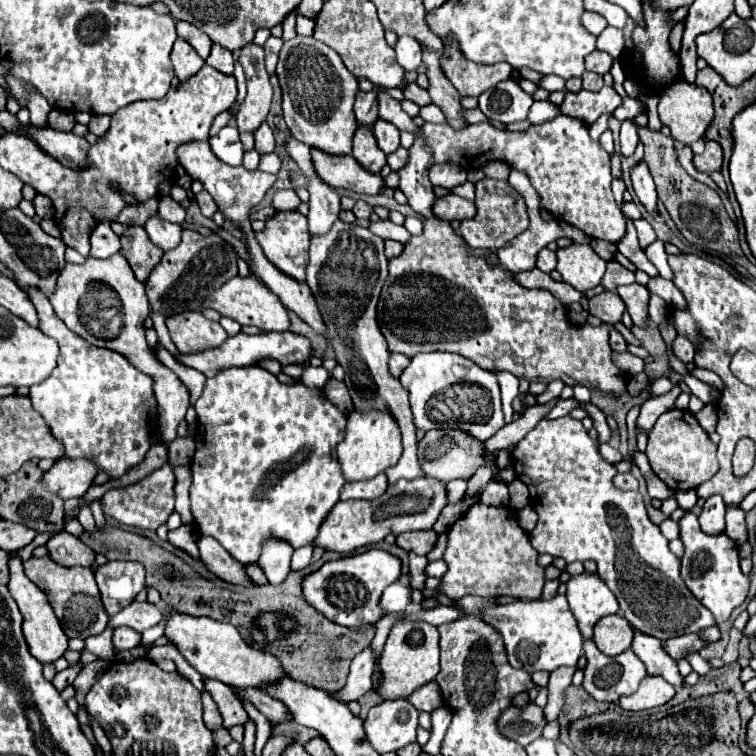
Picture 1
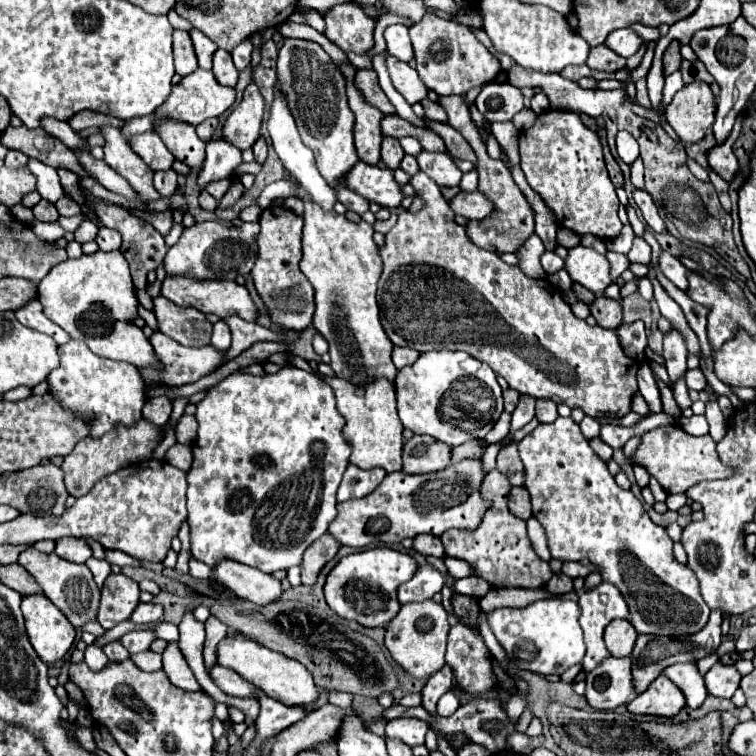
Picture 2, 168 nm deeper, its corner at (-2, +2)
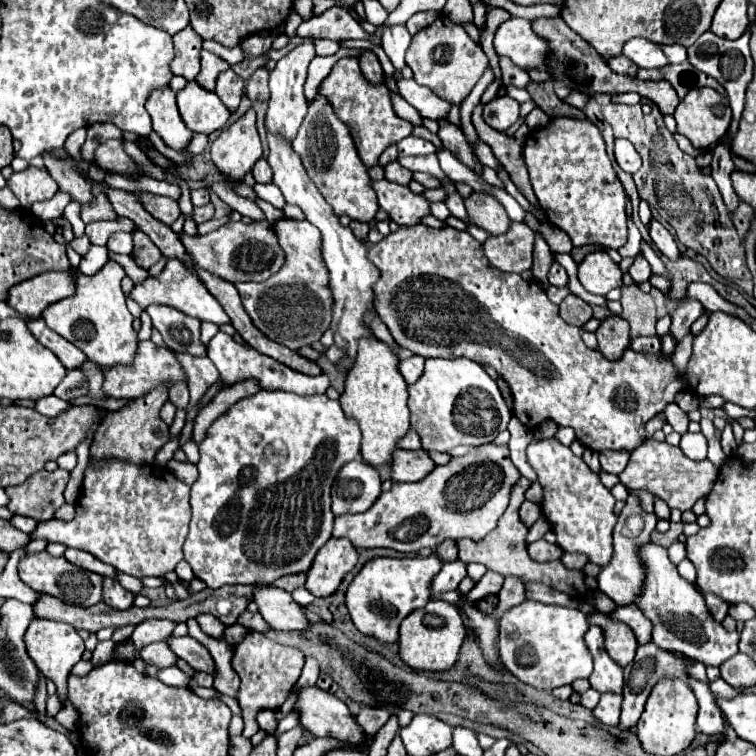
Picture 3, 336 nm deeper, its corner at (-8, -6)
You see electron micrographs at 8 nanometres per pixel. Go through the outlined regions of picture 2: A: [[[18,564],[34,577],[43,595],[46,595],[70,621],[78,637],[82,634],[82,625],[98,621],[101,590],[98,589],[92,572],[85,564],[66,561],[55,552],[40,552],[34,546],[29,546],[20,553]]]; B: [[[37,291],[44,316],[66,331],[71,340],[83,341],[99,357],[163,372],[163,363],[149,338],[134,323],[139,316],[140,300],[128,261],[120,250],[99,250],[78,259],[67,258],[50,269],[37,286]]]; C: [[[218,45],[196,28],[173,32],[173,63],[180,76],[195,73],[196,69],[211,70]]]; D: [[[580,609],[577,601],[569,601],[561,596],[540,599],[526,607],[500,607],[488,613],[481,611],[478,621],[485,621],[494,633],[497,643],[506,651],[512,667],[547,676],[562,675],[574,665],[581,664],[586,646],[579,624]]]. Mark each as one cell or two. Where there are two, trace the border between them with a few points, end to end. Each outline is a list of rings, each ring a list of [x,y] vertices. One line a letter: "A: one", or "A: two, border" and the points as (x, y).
A: one
B: one
C: two, border (189, 31), (193, 49), (199, 67)
D: one

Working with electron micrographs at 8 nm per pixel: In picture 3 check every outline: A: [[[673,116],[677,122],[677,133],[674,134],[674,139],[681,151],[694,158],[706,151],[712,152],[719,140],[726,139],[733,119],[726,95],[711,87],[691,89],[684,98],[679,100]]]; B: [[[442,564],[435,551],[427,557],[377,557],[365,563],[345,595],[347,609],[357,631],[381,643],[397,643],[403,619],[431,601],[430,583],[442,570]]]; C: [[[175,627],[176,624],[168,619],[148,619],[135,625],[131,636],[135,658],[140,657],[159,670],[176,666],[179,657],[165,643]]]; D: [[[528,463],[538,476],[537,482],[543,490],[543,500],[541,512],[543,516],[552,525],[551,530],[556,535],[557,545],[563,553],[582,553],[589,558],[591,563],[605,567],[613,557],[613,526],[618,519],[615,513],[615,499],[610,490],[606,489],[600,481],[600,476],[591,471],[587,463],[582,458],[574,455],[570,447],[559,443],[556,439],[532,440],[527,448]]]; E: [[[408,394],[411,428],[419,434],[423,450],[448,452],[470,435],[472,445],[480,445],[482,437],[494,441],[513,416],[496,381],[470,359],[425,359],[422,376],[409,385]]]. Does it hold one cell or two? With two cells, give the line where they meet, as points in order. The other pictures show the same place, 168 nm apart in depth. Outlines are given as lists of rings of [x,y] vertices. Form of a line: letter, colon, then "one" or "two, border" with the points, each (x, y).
A: two, border (677, 133), (684, 136), (698, 149), (705, 148), (709, 144), (715, 144)
B: one
C: two, border (164, 641), (160, 640), (145, 645), (139, 652), (140, 656)
D: one
E: one

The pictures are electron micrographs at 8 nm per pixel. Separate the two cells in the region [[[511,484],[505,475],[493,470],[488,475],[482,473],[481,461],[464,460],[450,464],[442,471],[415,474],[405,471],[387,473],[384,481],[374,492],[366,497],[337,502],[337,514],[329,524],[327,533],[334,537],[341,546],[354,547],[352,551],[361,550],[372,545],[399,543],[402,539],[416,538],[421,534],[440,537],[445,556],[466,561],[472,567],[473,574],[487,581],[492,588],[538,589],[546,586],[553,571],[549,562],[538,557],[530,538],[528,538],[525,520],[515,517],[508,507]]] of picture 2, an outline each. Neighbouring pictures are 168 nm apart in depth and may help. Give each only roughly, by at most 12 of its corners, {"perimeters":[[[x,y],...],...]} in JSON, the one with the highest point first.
{"perimeters":[[[481,461],[387,473],[337,502],[327,533],[361,550],[478,528]],[[493,470],[478,528],[440,539],[492,588],[538,589],[553,571],[525,520],[508,507],[511,484]]]}

